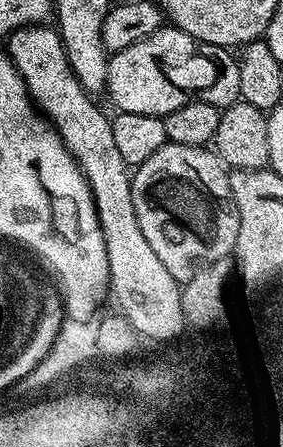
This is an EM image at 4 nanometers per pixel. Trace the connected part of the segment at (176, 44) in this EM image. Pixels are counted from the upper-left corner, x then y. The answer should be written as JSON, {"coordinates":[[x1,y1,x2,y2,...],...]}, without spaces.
{"coordinates":[[163,25,151,37,109,55,104,94,109,95,118,112,164,117,204,93,215,81,216,72,215,64,201,55,196,39,177,27]]}

